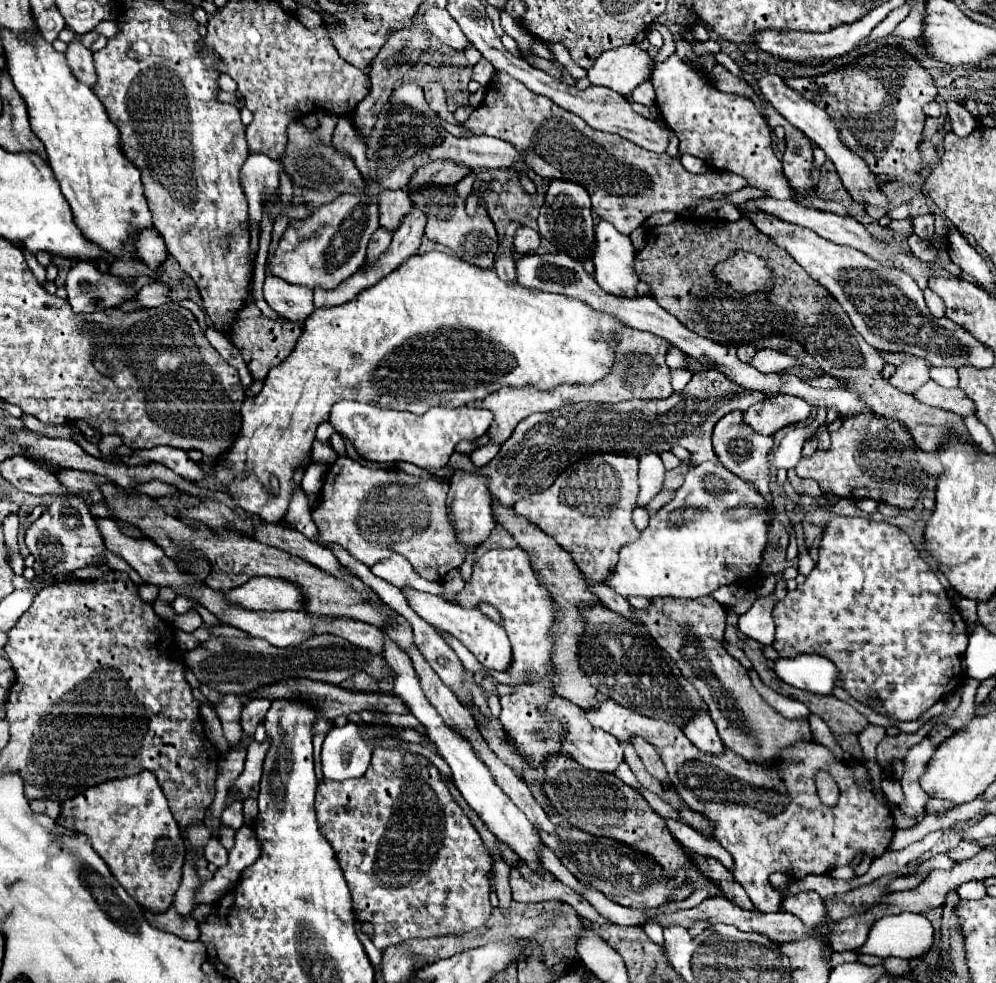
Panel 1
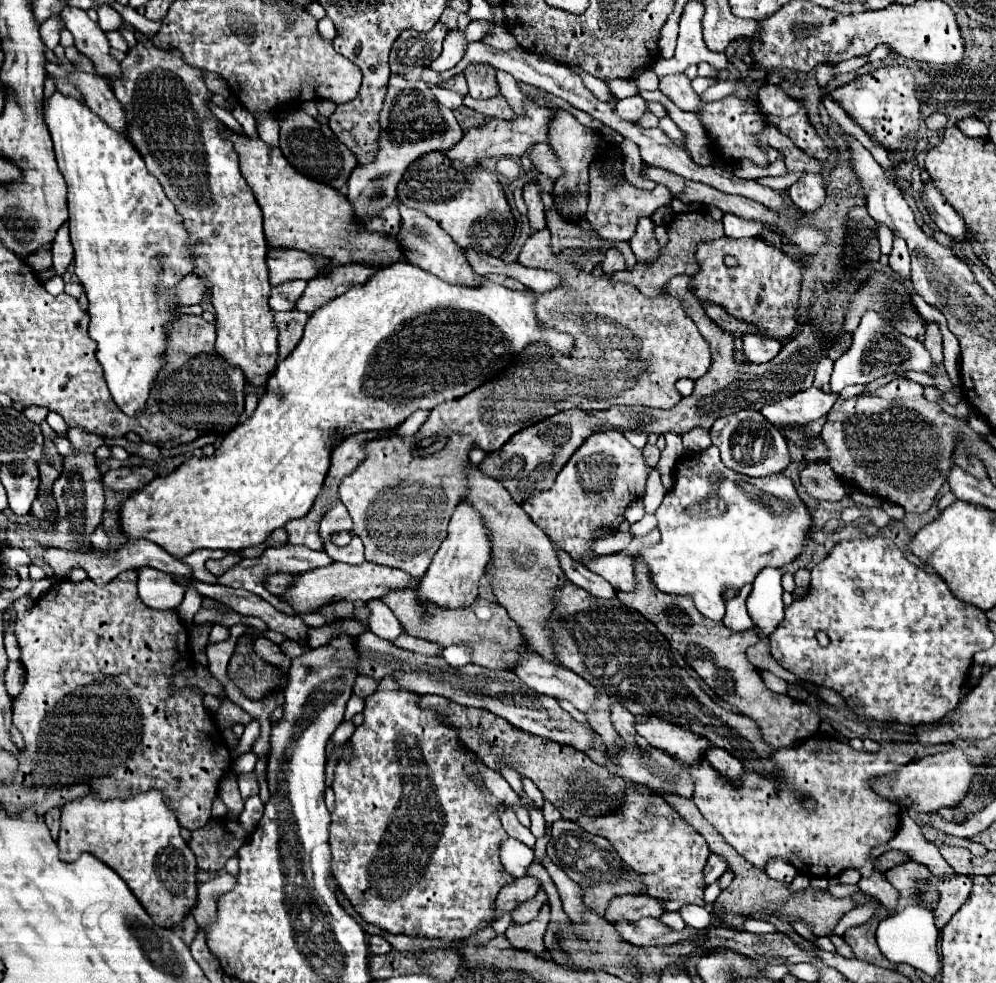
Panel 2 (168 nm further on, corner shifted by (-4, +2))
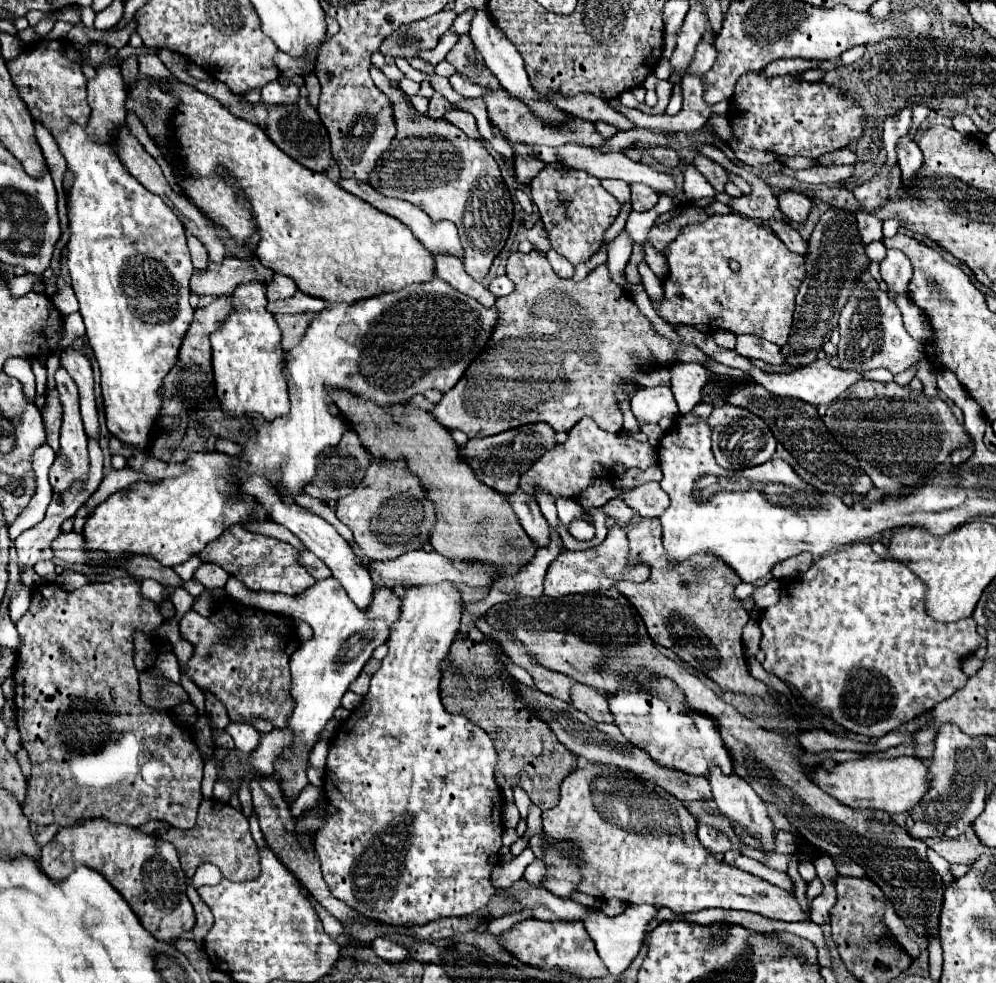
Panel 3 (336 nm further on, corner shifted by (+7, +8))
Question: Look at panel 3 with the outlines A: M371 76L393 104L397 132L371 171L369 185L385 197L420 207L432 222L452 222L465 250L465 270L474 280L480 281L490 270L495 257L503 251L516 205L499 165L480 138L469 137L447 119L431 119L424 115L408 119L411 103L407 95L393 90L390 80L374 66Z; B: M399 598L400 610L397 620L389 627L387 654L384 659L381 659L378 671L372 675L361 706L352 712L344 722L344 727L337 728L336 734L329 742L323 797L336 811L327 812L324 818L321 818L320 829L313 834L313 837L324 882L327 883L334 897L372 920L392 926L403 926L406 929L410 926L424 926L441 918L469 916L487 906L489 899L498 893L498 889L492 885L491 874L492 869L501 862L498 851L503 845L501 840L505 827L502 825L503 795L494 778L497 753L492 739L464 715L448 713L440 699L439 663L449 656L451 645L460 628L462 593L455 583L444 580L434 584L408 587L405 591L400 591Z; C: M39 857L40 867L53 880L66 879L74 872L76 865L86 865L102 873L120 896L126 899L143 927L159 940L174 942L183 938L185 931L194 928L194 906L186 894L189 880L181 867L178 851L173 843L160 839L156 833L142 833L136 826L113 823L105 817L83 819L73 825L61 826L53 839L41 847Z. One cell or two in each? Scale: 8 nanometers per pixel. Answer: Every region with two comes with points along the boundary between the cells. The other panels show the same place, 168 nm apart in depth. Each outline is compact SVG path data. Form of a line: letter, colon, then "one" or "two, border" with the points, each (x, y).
A: one
B: one
C: one

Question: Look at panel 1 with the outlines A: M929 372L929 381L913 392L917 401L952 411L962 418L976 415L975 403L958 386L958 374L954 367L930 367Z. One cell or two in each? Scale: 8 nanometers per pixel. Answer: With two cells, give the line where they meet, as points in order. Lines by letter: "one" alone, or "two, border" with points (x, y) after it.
A: two, border (930, 379), (944, 387), (957, 386)

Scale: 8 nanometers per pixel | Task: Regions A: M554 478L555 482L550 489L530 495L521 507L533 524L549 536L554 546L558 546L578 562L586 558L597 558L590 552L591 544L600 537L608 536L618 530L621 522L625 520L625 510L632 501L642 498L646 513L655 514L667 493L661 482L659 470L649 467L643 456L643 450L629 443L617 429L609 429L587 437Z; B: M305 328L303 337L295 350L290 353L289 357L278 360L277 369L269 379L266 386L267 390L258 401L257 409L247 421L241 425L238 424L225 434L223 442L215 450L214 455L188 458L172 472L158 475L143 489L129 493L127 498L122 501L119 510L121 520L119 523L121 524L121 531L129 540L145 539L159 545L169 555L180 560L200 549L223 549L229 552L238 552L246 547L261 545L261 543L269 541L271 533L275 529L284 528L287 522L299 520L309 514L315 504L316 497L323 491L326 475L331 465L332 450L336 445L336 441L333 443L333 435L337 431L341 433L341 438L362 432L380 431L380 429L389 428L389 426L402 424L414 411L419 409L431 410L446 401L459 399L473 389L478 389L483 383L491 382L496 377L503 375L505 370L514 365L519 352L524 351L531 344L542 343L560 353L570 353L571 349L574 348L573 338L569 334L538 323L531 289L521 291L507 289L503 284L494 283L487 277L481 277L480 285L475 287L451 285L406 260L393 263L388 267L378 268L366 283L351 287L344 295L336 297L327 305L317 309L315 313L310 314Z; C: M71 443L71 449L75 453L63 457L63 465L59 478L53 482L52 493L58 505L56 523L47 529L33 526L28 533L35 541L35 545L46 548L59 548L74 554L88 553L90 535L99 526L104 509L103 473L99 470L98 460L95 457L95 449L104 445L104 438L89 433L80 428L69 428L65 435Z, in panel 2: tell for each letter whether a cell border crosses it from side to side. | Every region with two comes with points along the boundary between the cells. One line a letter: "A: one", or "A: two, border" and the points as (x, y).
A: two, border (652, 468), (647, 477), (645, 492), (642, 497)
B: one
C: one

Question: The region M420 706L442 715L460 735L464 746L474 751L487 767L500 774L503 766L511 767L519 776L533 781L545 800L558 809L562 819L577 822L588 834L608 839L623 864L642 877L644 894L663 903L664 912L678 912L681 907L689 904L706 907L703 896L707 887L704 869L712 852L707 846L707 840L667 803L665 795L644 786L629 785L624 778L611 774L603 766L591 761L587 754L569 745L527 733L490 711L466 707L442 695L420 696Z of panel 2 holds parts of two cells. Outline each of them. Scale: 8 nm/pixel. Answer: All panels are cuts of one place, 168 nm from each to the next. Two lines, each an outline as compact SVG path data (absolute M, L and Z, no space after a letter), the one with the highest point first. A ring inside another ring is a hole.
M442 695L420 696L420 706L442 715L460 735L464 746L474 751L493 771L502 774L502 767L507 766L519 773L519 776L531 779L545 800L558 809L562 819L577 822L582 814L603 816L621 807L628 782L591 761L587 754L569 745L527 733L490 711L466 707Z
M630 784L616 812L603 816L582 814L577 825L588 834L608 839L623 864L642 877L644 894L663 903L664 912L678 912L689 904L706 907L704 869L712 852L707 840L667 803L665 795Z

